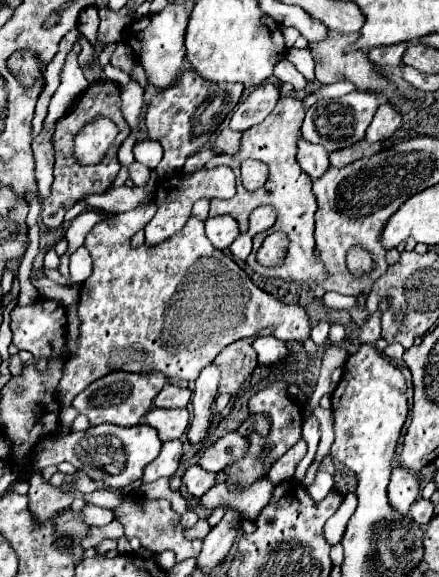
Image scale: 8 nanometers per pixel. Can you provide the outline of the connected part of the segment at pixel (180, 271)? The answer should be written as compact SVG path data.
M148 202L148 204L138 206L136 210L128 210L128 212L124 212L124 214L116 214L116 216L108 216L106 220L98 222L98 224L88 232L88 236L86 236L84 246L86 246L86 250L90 252L90 256L92 256L92 260L94 260L94 272L92 272L92 276L82 284L82 290L80 290L80 300L78 300L78 318L80 318L80 328L78 328L78 332L80 332L80 336L78 336L78 350L76 350L74 358L66 360L64 370L62 370L62 378L60 378L58 386L56 386L56 400L58 400L62 406L70 406L72 400L74 400L74 396L76 396L78 392L82 392L84 386L90 386L92 380L96 380L96 378L100 378L100 376L106 376L108 372L114 372L114 370L144 372L144 374L146 374L146 372L162 372L162 374L166 374L168 378L194 382L194 380L198 378L200 370L202 370L204 366L208 366L208 364L216 358L216 354L220 354L220 350L224 350L228 344L232 344L232 342L236 342L236 340L240 340L240 338L246 338L246 336L256 334L256 332L262 330L262 328L272 328L272 330L274 330L274 336L276 336L278 340L284 340L284 342L288 342L288 340L294 340L294 342L296 342L296 340L298 340L298 342L310 340L312 324L310 324L310 318L308 318L306 310L304 310L300 304L284 304L284 302L280 302L276 296L272 296L272 294L260 290L258 286L254 286L252 280L248 278L248 274L246 274L242 268L238 268L238 264L236 264L230 256L226 256L224 252L216 250L216 248L210 244L210 240L208 240L206 234L204 234L204 220L200 220L200 218L196 218L196 216L190 216L190 220L186 222L186 226L184 226L178 234L174 234L168 242L162 242L162 244L158 244L158 246L146 246L146 244L144 244L144 246L134 248L134 246L130 244L130 238L134 236L136 230L140 230L140 228L146 226L148 218L154 216L154 210L156 210L154 204Z

